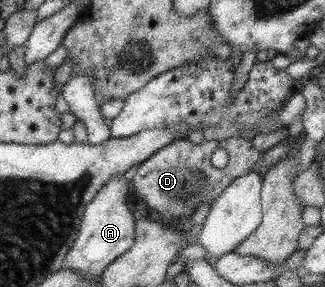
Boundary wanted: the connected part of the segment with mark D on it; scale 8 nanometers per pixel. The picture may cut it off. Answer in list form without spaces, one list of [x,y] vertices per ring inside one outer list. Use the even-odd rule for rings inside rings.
[[[194,136],[178,137],[156,153],[152,153],[136,169],[130,180],[131,192],[142,199],[149,212],[162,215],[165,219],[172,217],[186,218],[202,203],[212,203],[236,177],[254,171],[261,153],[252,146],[251,140],[238,136],[222,139],[222,141],[197,141]],[[220,147],[228,155],[227,164],[223,168],[213,167],[209,157]]]

